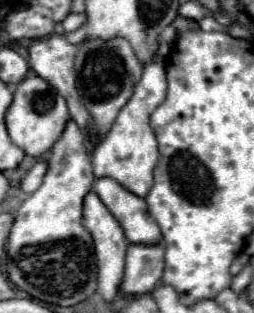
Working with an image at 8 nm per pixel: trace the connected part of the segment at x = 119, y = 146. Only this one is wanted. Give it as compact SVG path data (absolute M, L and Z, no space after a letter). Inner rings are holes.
M150 61L144 67L142 79L138 81L130 101L122 107L120 115L116 117L116 123L92 153L92 167L96 177L104 177L104 175L112 177L134 195L146 197L146 193L152 187L152 171L158 161L158 143L150 127L150 115L164 101L166 89L168 89L168 79L164 75L164 67L156 61Z

